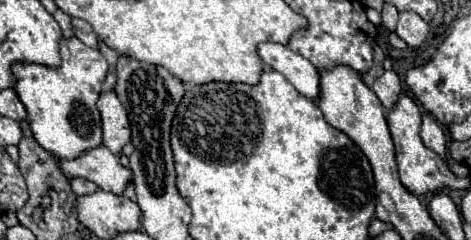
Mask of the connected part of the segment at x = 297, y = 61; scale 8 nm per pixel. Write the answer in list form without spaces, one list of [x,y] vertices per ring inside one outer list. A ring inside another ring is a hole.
[[[264,42],[258,46],[258,54],[264,64],[280,72],[302,96],[308,100],[318,100],[320,96],[320,72],[316,66],[300,56],[298,52],[290,50],[284,44]]]

